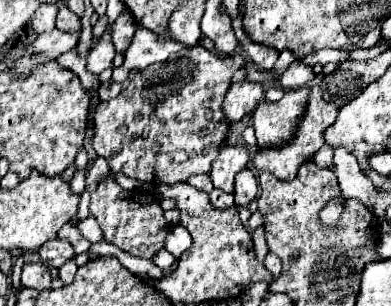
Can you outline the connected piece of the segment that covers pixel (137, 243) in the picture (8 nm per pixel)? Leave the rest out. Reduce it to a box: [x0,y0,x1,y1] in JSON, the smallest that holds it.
[90,176,168,260]

